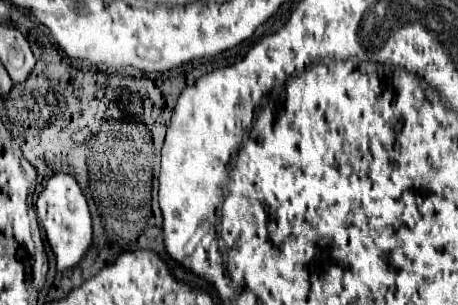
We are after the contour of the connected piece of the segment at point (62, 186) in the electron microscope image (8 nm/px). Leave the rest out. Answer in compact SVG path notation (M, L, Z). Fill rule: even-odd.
M58 173L48 179L44 191L38 197L38 217L46 231L48 243L56 255L58 271L72 269L80 263L80 259L86 255L86 251L92 245L92 215L86 203L86 197L76 183L76 179L68 173Z

